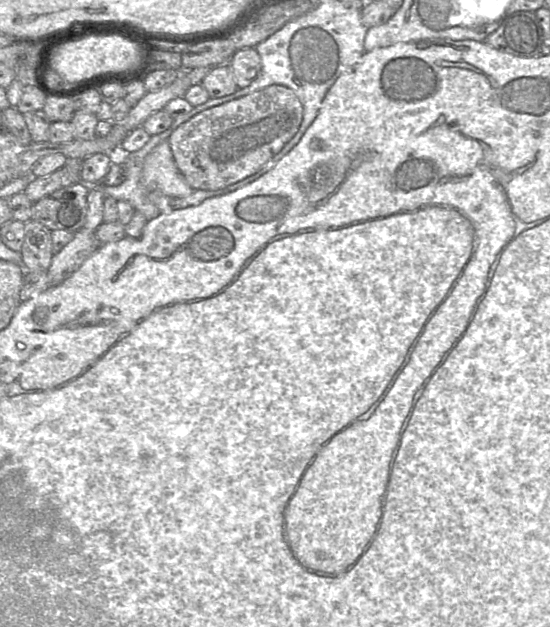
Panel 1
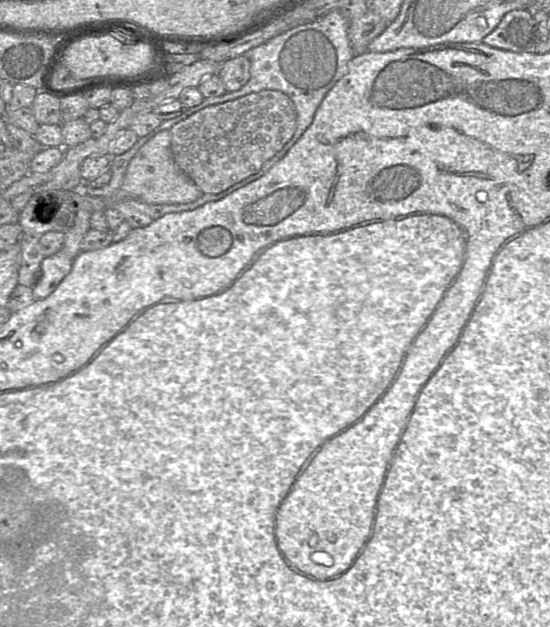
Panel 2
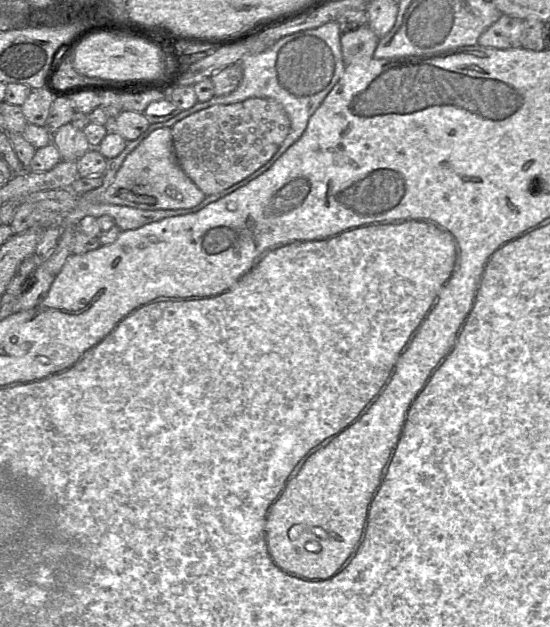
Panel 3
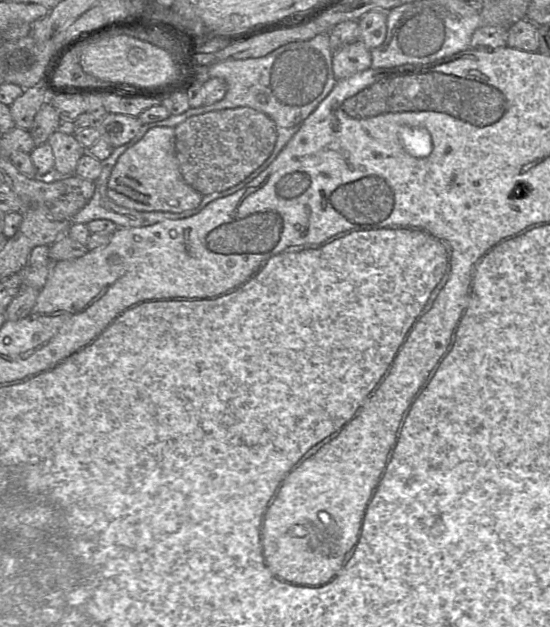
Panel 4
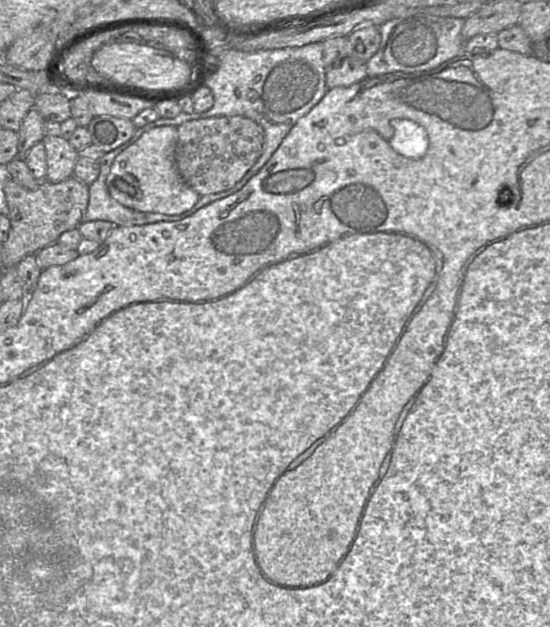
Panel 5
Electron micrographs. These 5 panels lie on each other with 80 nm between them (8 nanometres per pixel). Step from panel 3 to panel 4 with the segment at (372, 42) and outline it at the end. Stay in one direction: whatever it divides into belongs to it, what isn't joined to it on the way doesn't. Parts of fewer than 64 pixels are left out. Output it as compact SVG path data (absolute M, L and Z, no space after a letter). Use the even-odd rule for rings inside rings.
M360 40L335 50L332 67L336 81L367 70L371 61L371 51Z

